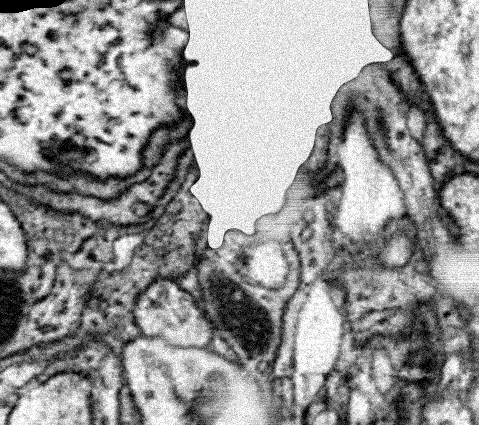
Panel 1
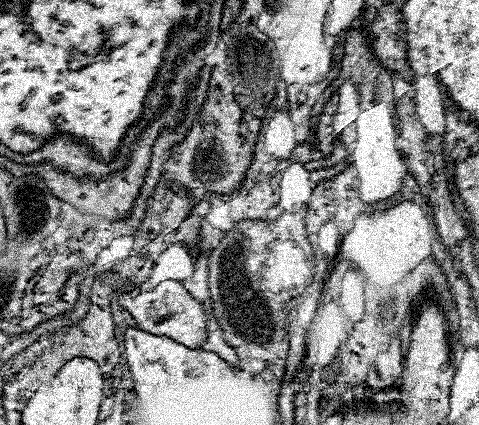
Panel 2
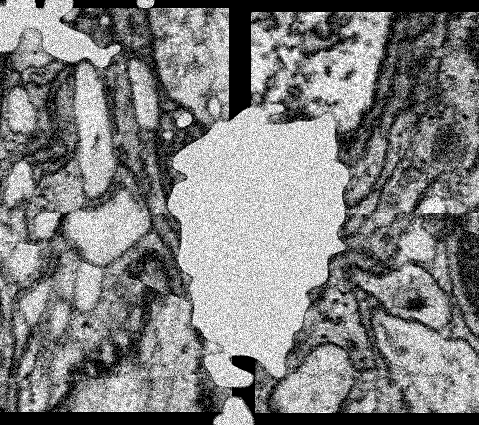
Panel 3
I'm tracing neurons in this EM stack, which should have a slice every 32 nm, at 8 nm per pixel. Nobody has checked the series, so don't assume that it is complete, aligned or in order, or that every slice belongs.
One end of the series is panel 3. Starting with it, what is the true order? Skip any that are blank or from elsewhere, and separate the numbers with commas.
3, 2, 1

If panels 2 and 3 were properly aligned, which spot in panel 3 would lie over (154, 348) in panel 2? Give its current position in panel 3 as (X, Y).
(407, 336)

